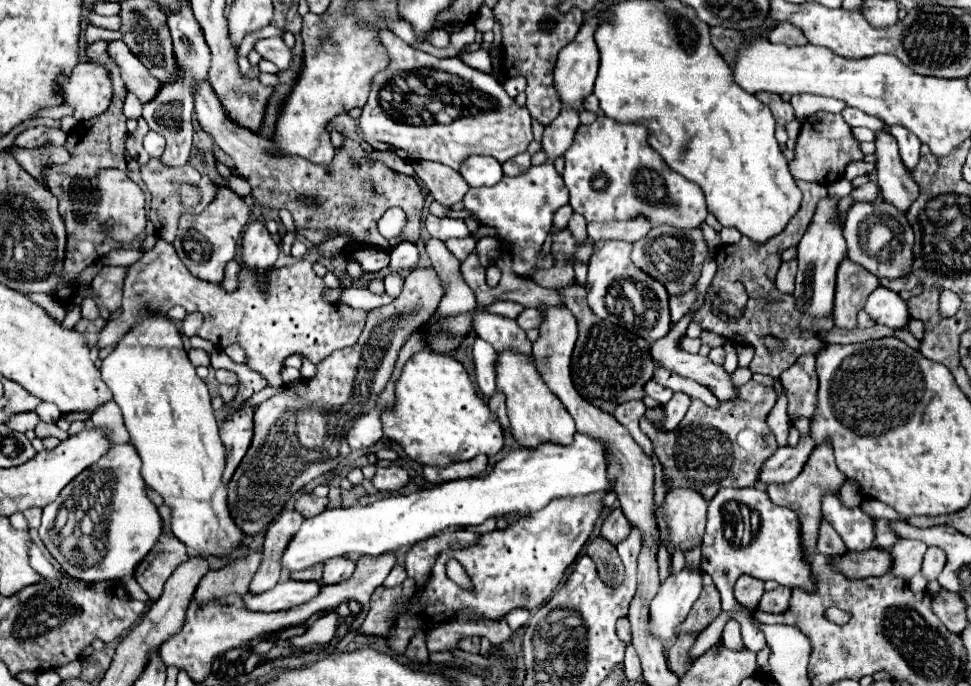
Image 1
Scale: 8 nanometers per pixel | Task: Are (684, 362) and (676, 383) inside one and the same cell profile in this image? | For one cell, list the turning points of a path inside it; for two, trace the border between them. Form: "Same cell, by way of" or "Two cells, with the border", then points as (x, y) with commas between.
Two cells, with the border (657, 367), (665, 368), (670, 370), (670, 372), (684, 376), (684, 378), (691, 378), (699, 382), (702, 386), (709, 388), (718, 401)

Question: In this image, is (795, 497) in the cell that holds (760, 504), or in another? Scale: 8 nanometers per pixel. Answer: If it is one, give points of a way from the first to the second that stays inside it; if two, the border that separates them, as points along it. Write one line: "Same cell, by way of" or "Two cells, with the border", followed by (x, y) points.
Two cells, with the border (765, 489), (774, 504), (790, 508), (799, 516), (803, 553), (806, 554), (807, 561), (810, 562)

